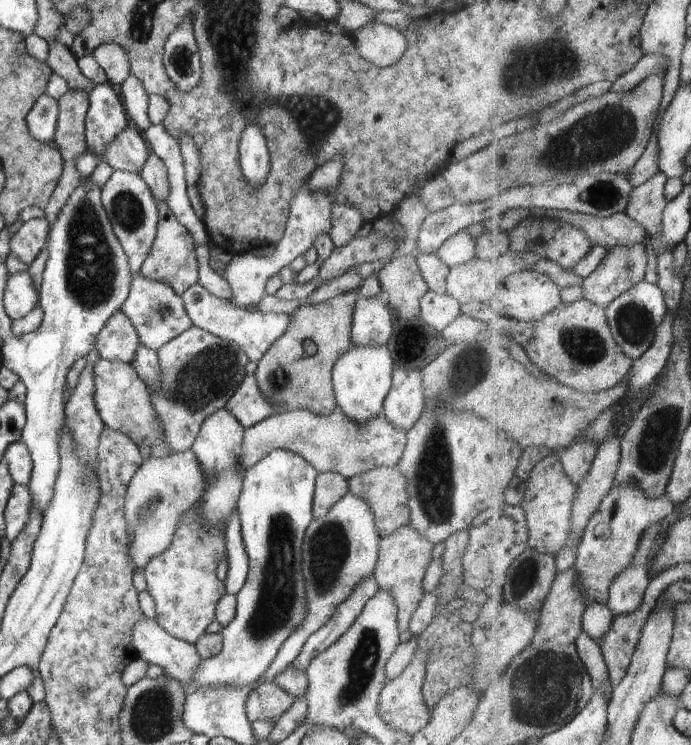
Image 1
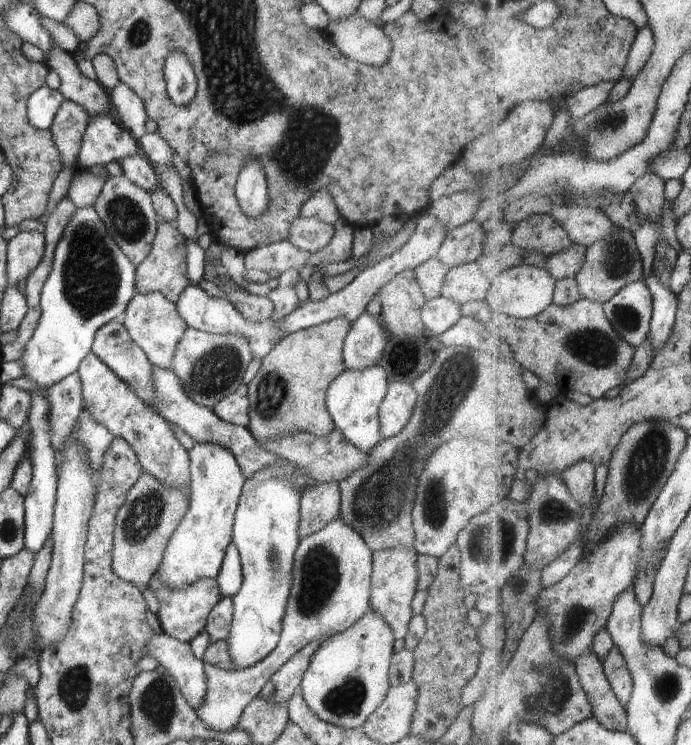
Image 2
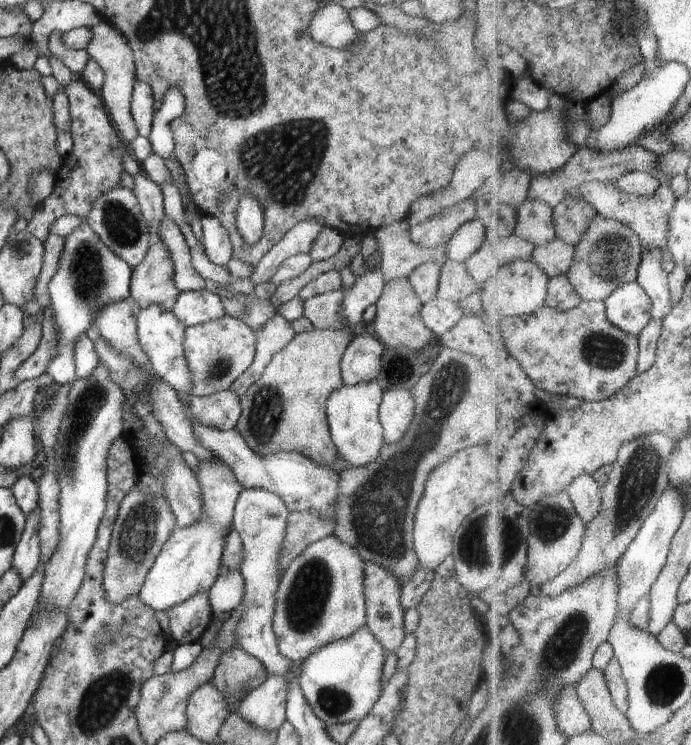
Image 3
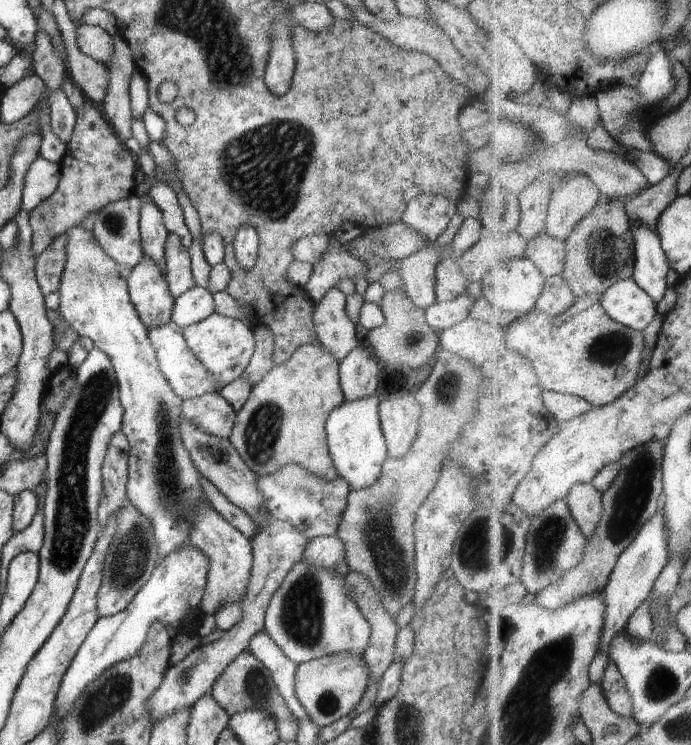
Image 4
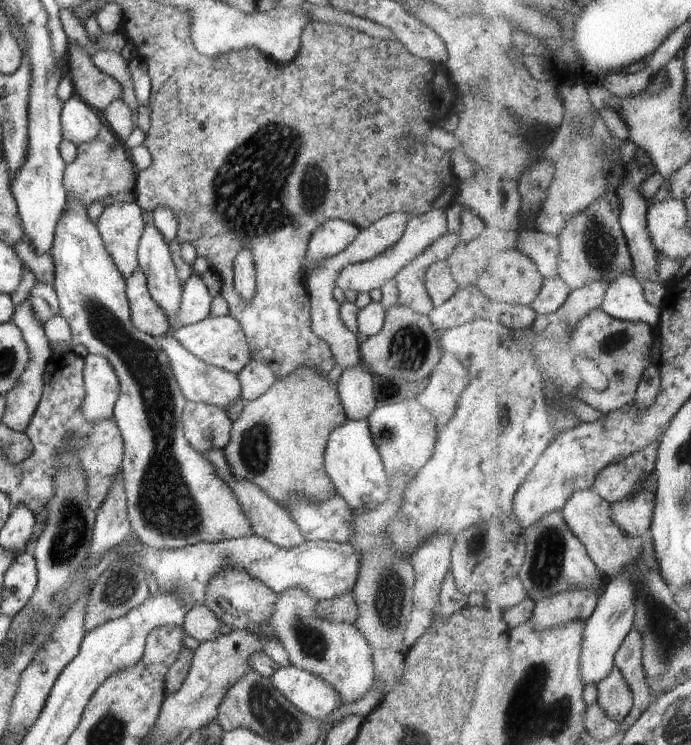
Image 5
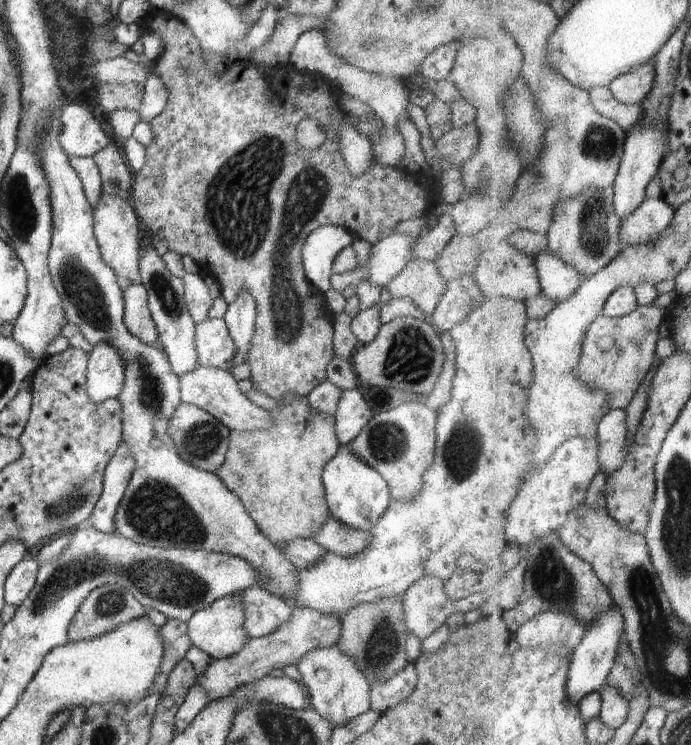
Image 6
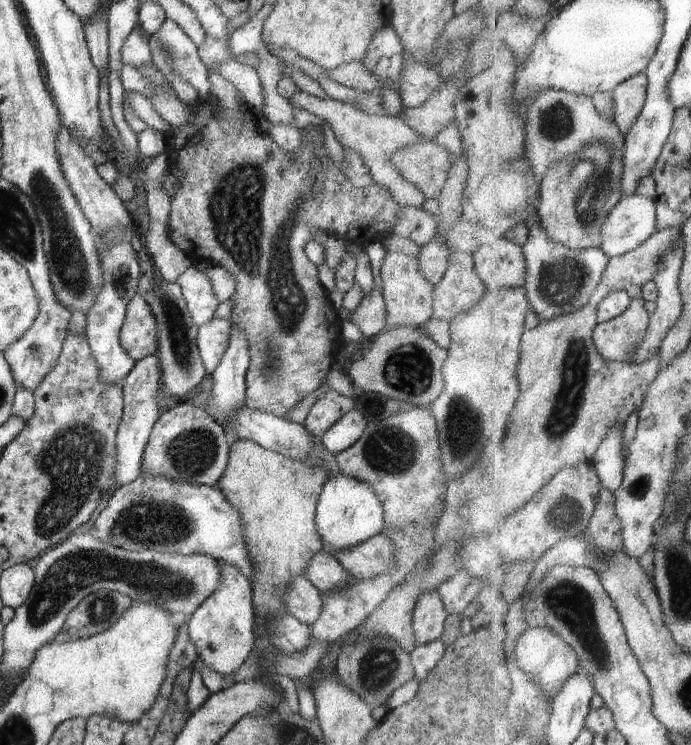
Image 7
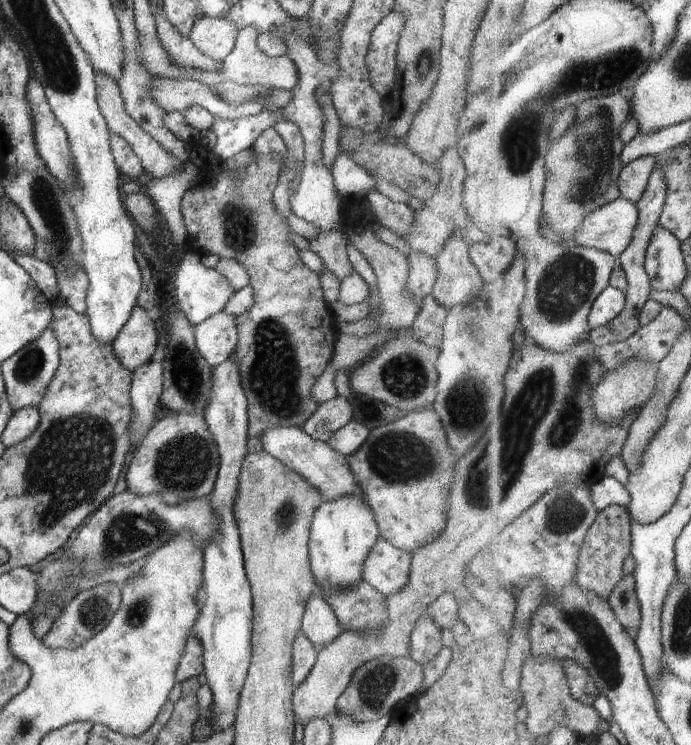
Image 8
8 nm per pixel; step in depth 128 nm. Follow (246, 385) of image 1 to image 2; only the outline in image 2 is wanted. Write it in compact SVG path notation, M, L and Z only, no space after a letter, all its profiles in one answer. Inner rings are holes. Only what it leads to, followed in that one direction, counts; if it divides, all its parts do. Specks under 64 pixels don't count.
M242 384L232 394L216 403L211 411L224 422L246 427L249 421L249 388Z

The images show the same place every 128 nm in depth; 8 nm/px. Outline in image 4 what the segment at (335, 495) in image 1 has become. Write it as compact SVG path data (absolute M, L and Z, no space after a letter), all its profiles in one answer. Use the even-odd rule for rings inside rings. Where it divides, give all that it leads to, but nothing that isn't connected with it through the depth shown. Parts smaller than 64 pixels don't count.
M272 519L271 524L259 530L251 542L253 566L248 592L242 598L242 620L240 620L240 624L224 632L220 640L196 648L180 664L176 664L176 666L167 670L160 686L156 688L152 697L148 698L148 712L150 712L150 718L152 718L152 726L158 724L160 720L164 720L166 716L178 712L178 710L190 709L196 700L208 695L214 682L224 672L226 666L242 652L249 649L250 640L258 632L265 629L265 614L272 596L280 588L288 572L297 563L301 562L302 552L304 552L306 544L310 542L310 538L306 538L303 533L298 532L290 522Z

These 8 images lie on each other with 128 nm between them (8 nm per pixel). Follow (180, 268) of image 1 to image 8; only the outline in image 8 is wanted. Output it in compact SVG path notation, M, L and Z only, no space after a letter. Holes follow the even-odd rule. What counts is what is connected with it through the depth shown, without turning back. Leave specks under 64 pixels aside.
M136 305L112 342L113 353L116 360L132 373L151 360L158 343L155 322L142 307Z

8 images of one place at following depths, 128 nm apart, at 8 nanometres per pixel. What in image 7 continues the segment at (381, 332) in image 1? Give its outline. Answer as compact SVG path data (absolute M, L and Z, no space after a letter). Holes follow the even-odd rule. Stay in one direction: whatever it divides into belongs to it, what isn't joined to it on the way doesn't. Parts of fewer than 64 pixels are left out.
M356 408L348 411L318 439L326 450L336 454L350 448L363 435L368 421Z

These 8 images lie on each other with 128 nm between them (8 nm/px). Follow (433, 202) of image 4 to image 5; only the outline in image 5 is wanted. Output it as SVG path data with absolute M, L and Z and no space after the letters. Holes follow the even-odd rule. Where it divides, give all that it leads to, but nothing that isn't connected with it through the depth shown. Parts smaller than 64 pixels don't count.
M439 206L428 212L421 213L420 216L412 215L406 217L407 227L403 232L400 242L386 248L382 254L378 254L376 258L372 260L366 260L366 262L350 264L346 266L338 276L336 276L335 287L341 288L343 291L354 290L354 292L370 293L373 289L380 289L382 284L386 280L395 278L396 274L406 266L410 264L412 260L415 260L430 244L434 244L438 238L442 238L446 234L447 218L445 214L446 210Z

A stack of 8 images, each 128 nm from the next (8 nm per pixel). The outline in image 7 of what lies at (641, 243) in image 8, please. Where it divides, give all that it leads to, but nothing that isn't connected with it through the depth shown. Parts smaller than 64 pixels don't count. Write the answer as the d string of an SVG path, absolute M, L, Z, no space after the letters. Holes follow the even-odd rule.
M643 297L633 298L631 307L624 314L596 327L594 338L601 355L609 361L632 363L637 348L646 340L651 318L652 314L646 308L646 300Z

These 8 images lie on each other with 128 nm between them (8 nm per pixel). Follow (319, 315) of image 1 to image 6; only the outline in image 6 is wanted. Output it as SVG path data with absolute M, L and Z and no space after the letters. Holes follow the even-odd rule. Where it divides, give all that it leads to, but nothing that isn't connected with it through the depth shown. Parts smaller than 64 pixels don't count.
M291 394L277 403L277 408L268 411L274 426L265 431L229 431L229 445L224 464L216 475L230 492L238 496L257 529L275 547L282 549L294 539L312 539L326 522L328 507L322 482L324 467L339 451L341 444L335 435L334 417L317 413L309 407L306 398Z

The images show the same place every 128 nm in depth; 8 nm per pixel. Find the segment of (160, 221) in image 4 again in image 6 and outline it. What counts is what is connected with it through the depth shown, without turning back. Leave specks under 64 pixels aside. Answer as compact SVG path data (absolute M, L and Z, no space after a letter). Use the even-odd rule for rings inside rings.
M151 246L139 260L139 273L147 290L147 304L158 331L158 346L165 352L169 367L180 378L191 373L199 364L195 349L195 322L185 303L183 279L176 278L163 263L161 256Z

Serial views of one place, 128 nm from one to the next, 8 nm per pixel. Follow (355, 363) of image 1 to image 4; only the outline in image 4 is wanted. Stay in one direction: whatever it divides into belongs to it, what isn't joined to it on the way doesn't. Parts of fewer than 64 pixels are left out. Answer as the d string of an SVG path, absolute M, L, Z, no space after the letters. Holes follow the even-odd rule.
M378 394L352 402L344 400L340 406L332 408L325 423L328 450L337 469L337 476L342 476L352 490L372 486L380 478L382 464L388 456L386 440L380 429L379 404Z

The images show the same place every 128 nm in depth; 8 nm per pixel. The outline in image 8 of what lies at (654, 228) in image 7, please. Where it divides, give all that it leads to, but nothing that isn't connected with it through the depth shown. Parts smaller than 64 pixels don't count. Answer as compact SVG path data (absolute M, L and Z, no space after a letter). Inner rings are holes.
M624 197L595 210L576 233L575 244L621 257L635 239L641 208Z

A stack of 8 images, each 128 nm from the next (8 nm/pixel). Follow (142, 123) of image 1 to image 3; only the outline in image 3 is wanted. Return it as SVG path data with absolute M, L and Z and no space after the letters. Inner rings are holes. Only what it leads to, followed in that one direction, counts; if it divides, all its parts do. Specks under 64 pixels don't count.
M108 22L98 23L91 29L91 41L86 48L89 58L95 60L104 71L105 79L100 94L115 130L126 144L131 143L139 134L130 111L130 100L135 82L135 62L128 41Z

